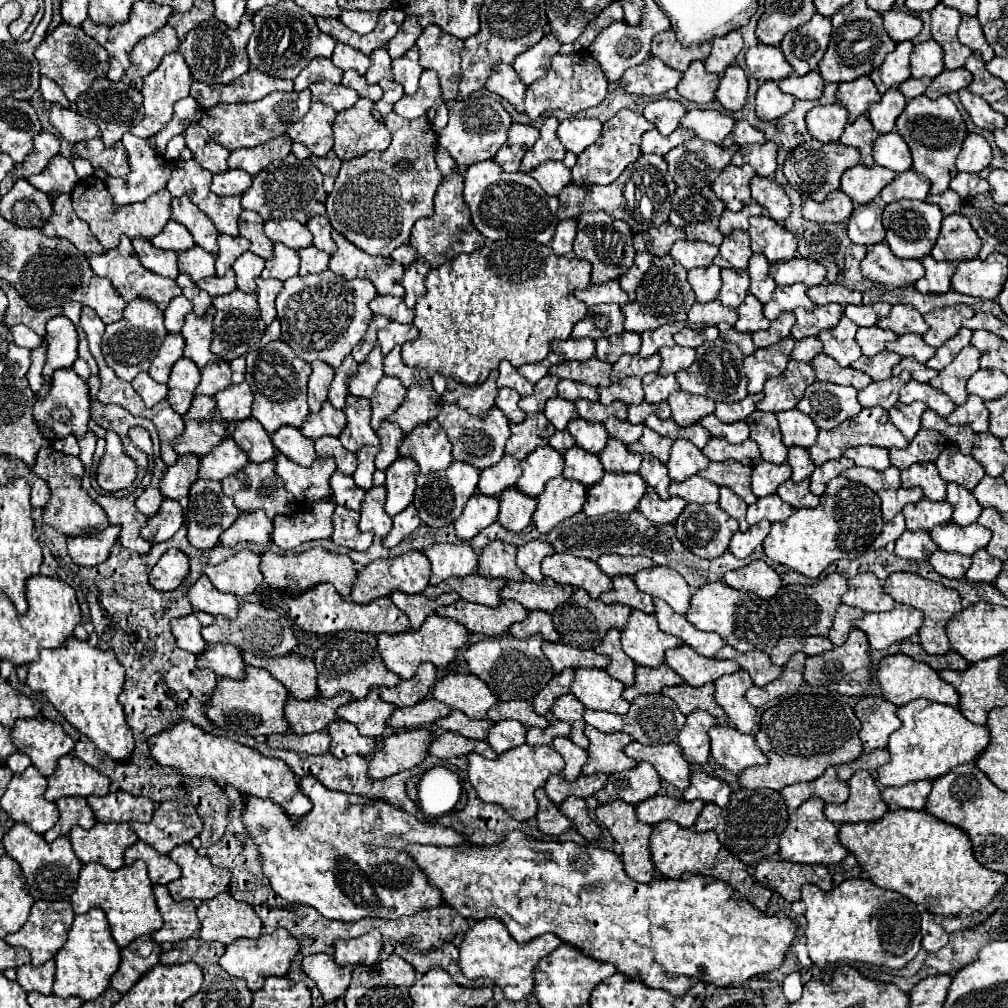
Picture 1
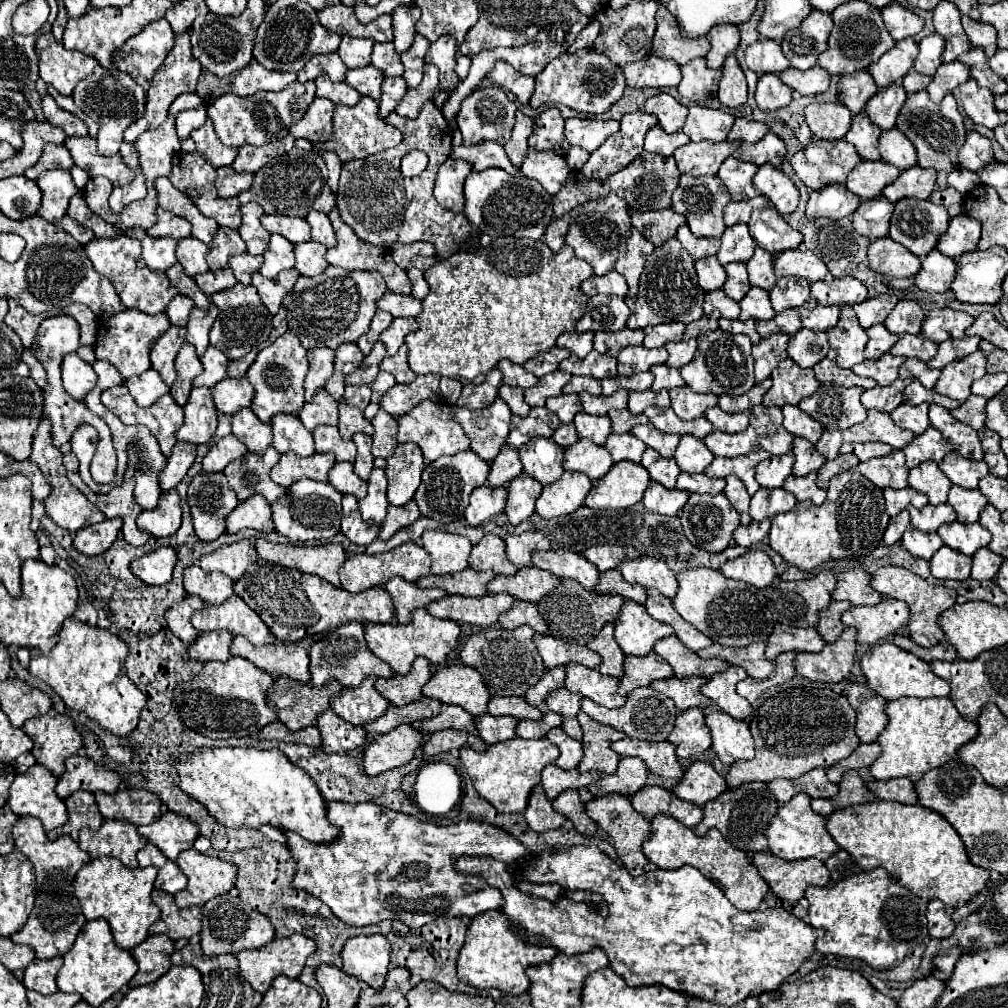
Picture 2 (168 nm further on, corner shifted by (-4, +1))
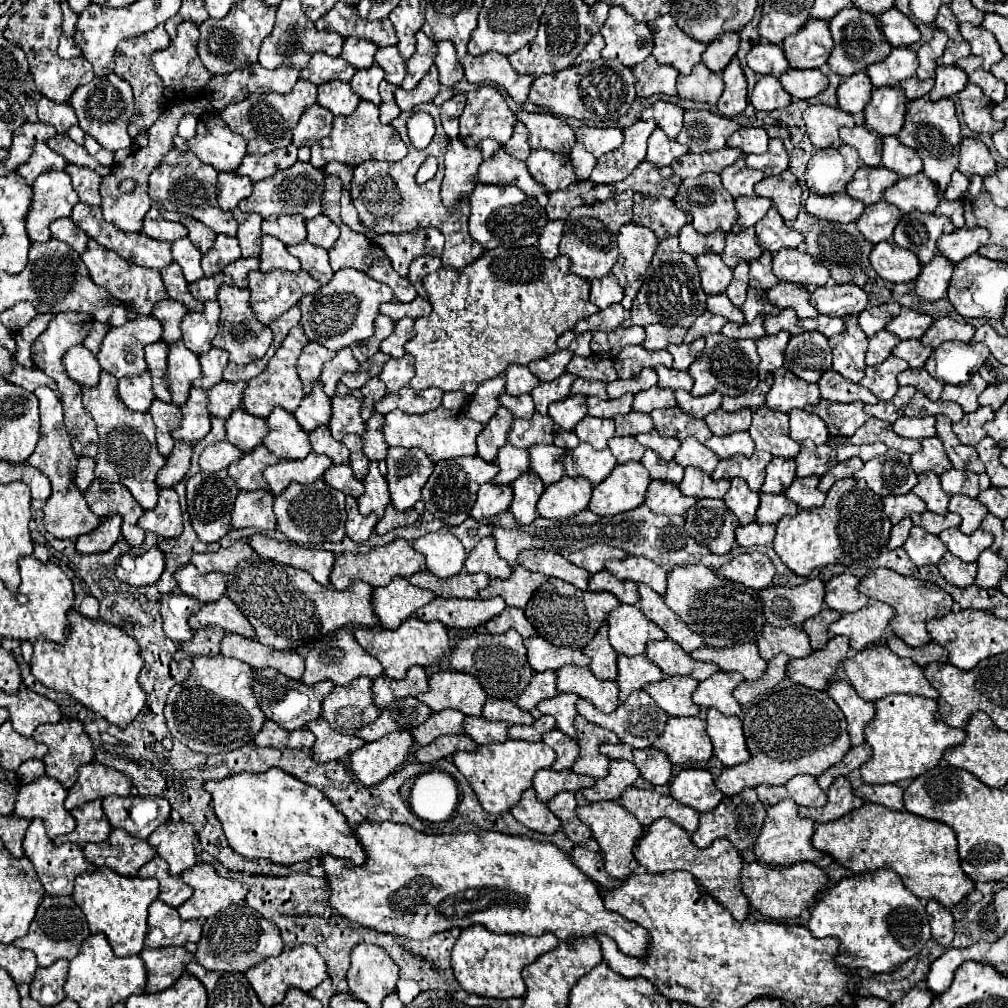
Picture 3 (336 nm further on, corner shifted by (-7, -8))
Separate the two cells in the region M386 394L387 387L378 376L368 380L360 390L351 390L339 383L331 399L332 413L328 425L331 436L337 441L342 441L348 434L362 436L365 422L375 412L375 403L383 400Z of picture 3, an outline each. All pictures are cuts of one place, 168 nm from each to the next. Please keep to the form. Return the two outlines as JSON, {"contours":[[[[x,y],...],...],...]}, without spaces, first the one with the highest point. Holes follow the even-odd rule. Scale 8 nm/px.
{"contours":[[[[375,376],[368,380],[367,384],[364,384],[360,391],[363,394],[363,406],[360,409],[360,416],[364,422],[367,422],[375,412],[375,403],[383,400],[383,397],[388,394],[387,387],[384,387],[384,382],[381,381],[381,378]]],[[[339,383],[331,402],[331,421],[328,425],[331,436],[337,441],[342,441],[348,434],[362,436],[365,422],[360,416],[360,409],[363,406],[361,391],[351,390],[345,384]]]]}

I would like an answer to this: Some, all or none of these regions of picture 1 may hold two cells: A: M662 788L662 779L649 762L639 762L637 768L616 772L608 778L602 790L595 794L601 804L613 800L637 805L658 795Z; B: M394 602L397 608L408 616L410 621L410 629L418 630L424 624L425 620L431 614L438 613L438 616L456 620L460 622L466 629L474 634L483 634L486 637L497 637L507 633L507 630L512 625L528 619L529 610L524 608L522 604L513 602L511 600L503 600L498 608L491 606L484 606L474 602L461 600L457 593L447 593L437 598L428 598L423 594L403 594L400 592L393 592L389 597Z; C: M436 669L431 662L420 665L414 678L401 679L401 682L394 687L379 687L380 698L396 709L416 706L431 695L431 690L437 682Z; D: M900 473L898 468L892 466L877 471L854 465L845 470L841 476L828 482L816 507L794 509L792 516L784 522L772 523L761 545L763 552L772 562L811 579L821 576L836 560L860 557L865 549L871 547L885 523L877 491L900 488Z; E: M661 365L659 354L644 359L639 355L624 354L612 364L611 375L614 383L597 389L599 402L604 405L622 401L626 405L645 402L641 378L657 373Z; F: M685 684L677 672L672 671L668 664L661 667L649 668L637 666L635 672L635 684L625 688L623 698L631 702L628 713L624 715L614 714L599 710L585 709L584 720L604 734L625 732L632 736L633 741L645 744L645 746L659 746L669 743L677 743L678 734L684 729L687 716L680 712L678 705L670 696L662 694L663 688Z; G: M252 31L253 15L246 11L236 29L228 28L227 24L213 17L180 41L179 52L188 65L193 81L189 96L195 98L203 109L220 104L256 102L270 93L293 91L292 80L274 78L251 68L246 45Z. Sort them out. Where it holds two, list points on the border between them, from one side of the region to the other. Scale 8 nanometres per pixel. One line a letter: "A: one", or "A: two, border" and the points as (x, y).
A: one
B: two, border (460, 599), (447, 605), (441, 605), (436, 612)
C: one
D: two, border (841, 475), (861, 483), (876, 492)
E: two, border (640, 379), (635, 376), (627, 376), (614, 381)
F: two, border (660, 693), (645, 693), (631, 702)
G: two, border (250, 68), (233, 81), (225, 84), (208, 84), (196, 80), (193, 81)

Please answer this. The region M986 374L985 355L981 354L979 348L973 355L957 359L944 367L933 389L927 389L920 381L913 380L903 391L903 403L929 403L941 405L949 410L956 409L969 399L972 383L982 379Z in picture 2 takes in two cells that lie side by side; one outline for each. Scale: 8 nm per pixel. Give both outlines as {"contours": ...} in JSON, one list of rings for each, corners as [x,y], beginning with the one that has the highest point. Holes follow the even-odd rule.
{"contours":[[[[979,348],[973,355],[968,355],[965,359],[957,359],[944,367],[934,390],[957,399],[963,404],[971,395],[972,383],[975,383],[977,379],[982,379],[986,374],[985,355],[981,354]]],[[[913,380],[903,391],[903,403],[907,405],[920,405],[923,403],[941,405],[942,407],[953,410],[961,403],[957,399],[947,397],[933,389],[927,389],[918,380]]]]}

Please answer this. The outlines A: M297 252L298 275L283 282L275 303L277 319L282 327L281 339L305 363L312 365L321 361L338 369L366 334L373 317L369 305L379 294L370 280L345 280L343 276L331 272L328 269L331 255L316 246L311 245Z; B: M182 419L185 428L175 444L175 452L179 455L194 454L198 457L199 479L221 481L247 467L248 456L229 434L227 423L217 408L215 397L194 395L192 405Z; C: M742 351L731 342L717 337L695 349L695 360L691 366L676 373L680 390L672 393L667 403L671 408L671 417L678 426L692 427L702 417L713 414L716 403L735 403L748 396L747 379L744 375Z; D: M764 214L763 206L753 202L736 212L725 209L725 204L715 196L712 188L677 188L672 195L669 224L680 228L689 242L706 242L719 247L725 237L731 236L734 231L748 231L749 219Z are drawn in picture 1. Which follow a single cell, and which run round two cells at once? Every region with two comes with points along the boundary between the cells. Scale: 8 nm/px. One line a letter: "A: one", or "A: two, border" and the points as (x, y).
A: two, border (327, 269), (317, 273), (298, 275)
B: two, border (229, 434), (225, 439), (198, 458)
C: two, border (680, 389), (689, 393), (704, 395), (715, 403)
D: two, border (724, 208), (719, 218), (718, 228), (725, 236)

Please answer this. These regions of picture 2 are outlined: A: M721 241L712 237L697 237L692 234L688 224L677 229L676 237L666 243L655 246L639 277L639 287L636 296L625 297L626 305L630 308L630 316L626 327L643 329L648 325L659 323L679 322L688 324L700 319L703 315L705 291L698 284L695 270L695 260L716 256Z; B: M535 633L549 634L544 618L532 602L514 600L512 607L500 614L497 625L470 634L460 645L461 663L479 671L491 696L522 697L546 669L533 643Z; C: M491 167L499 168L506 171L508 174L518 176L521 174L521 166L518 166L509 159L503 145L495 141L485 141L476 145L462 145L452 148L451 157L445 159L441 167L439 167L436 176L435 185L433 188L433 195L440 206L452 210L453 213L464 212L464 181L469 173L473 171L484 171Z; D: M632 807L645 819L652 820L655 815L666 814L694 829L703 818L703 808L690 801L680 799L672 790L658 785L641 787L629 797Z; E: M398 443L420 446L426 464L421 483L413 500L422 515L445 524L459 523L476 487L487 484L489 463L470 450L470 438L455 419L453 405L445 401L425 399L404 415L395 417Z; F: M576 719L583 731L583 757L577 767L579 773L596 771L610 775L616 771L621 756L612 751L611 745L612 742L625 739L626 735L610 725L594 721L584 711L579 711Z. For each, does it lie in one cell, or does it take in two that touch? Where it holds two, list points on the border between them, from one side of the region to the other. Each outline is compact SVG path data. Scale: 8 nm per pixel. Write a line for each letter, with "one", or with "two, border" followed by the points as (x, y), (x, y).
A: two, border (676, 236), (681, 246), (695, 259)
B: two, border (497, 624), (499, 627), (510, 629), (527, 624), (535, 632)
C: two, border (451, 156), (466, 159), (473, 169)
D: one
E: two, border (469, 450), (461, 450), (454, 454), (443, 455), (426, 462)
F: one

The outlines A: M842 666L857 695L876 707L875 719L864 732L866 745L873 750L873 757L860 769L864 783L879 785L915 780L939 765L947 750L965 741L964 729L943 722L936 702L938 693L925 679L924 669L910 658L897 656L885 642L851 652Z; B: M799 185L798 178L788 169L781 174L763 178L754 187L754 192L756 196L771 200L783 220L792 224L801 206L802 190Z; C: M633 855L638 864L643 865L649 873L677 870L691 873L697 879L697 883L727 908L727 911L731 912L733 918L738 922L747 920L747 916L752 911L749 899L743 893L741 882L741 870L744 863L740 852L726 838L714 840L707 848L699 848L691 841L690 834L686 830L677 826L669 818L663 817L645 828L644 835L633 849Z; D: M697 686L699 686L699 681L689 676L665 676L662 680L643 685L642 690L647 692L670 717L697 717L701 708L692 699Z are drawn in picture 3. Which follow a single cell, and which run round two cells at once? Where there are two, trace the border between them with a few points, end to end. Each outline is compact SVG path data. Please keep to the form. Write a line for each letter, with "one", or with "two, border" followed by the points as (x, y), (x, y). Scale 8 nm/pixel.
A: two, border (936, 700), (922, 695), (891, 693), (874, 703)
B: one
C: one
D: one

